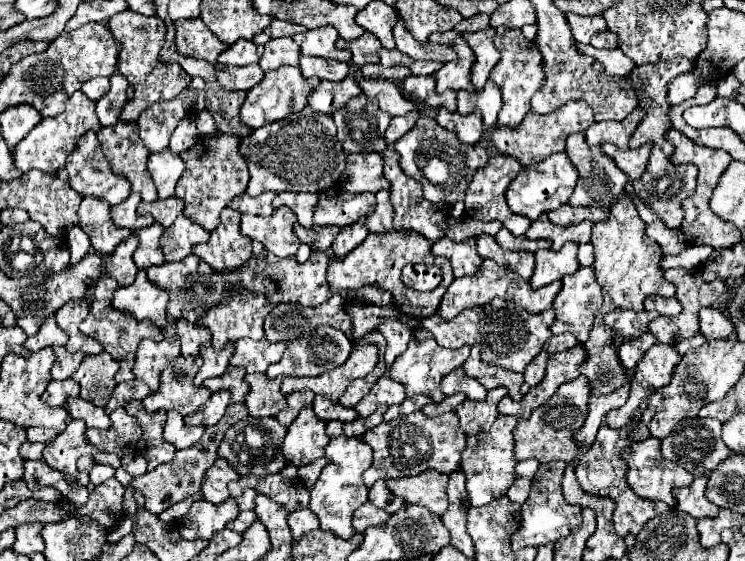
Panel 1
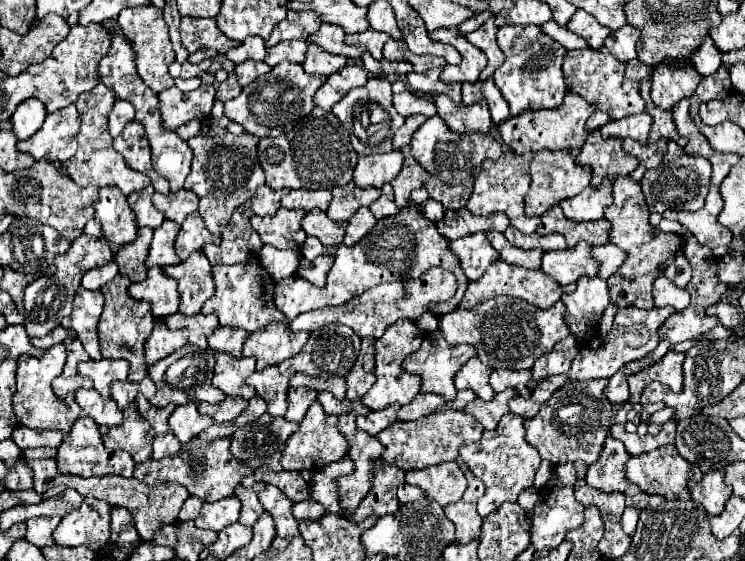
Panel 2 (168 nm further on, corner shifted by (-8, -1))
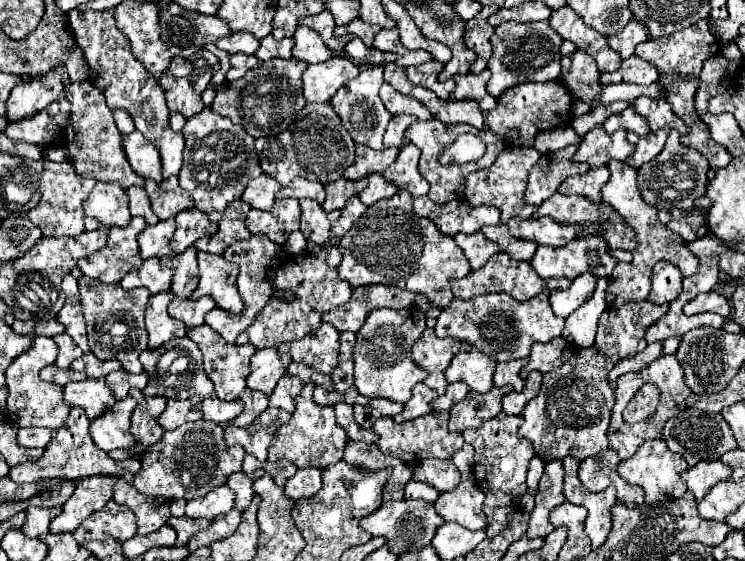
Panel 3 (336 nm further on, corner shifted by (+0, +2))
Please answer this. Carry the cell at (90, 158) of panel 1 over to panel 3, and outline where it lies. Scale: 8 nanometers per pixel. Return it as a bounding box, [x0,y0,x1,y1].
[66,81,144,189]

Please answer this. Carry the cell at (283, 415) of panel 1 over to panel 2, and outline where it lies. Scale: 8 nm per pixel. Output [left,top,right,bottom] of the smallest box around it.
[286,388,318,422]

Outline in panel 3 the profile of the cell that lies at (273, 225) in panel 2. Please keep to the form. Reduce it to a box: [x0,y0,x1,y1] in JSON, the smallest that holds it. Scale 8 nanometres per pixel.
[246,197,300,245]

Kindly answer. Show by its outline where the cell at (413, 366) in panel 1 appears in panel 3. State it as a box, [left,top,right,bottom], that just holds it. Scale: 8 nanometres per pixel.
[412,329,460,395]

